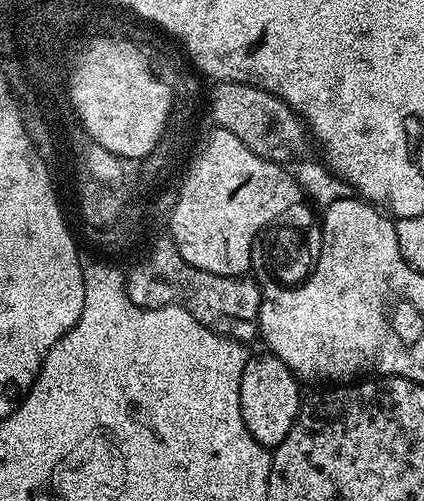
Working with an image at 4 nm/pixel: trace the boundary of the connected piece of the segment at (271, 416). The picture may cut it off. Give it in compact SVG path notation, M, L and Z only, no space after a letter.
M268 351L262 353L260 357L248 356L245 371L241 371L241 415L245 419L245 427L249 427L249 435L253 435L257 443L274 447L293 427L297 412L295 391L300 382L281 358Z

